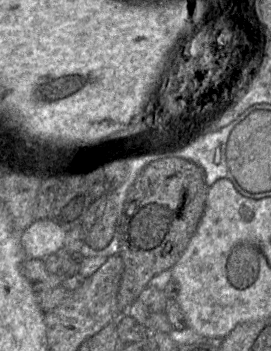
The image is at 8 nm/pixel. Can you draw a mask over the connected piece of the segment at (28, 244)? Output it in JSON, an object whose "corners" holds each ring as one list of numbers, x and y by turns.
{"corners":[[49,218,35,220,20,240,27,257,45,259,63,247,66,231]]}

